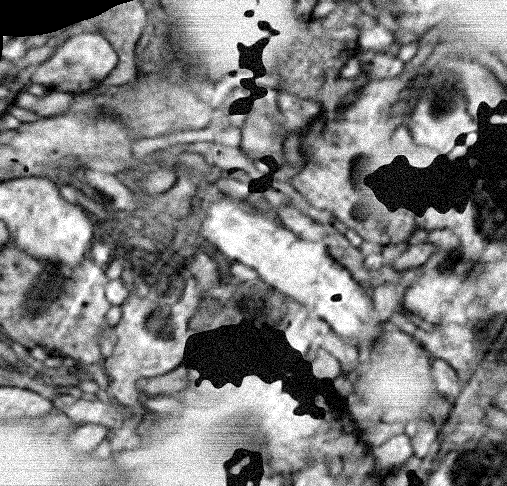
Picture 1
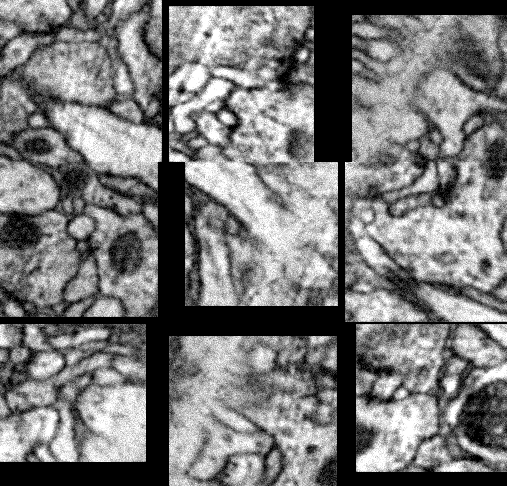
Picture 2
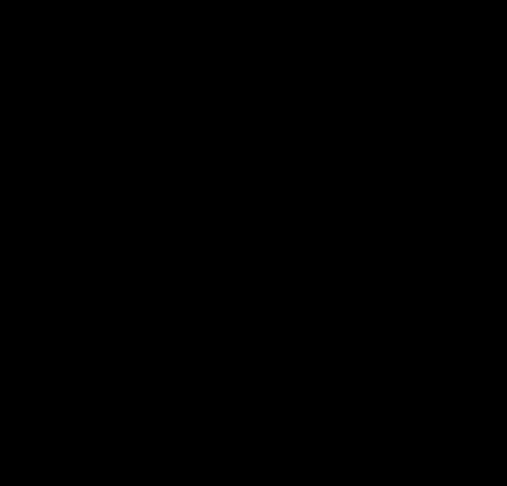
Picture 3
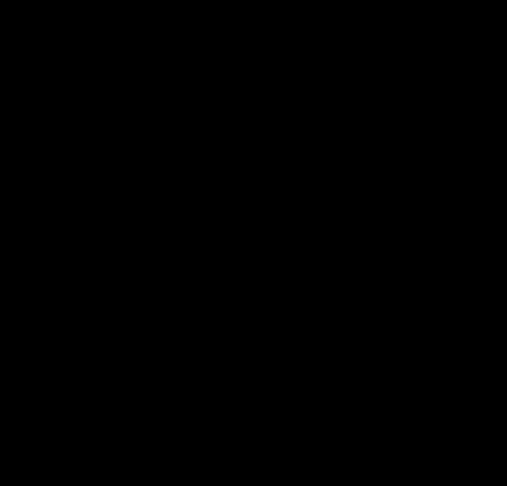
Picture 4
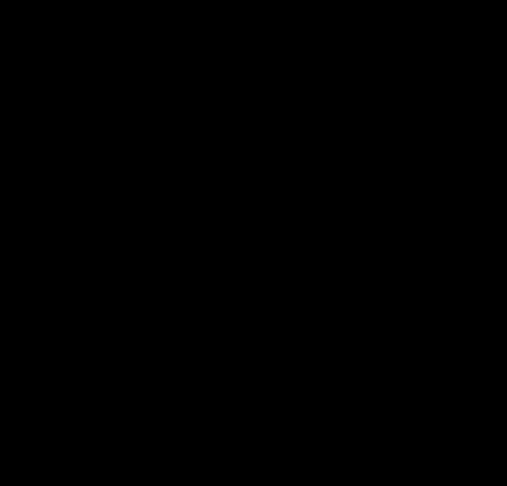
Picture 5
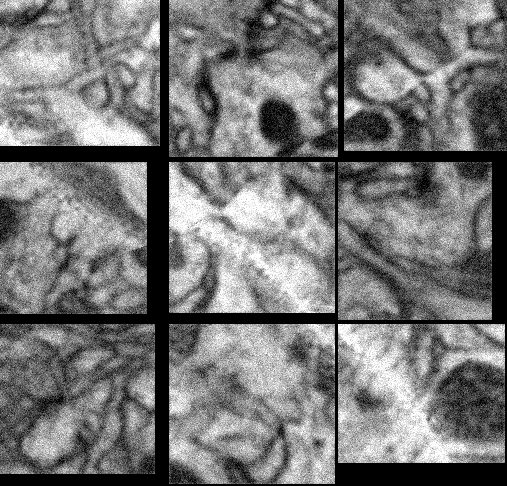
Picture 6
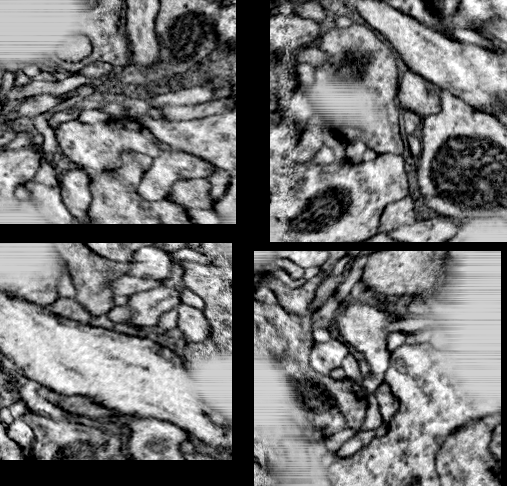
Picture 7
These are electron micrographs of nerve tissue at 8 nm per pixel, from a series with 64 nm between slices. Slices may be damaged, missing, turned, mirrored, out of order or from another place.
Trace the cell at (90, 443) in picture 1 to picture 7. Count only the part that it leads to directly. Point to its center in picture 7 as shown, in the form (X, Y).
(33, 106)

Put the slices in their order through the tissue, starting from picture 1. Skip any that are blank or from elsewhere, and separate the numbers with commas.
1, 6, 2, 7

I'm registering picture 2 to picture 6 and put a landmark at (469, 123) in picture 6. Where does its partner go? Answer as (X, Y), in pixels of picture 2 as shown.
(475, 160)

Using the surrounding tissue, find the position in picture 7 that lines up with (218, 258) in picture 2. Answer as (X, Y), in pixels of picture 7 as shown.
(144, 13)

